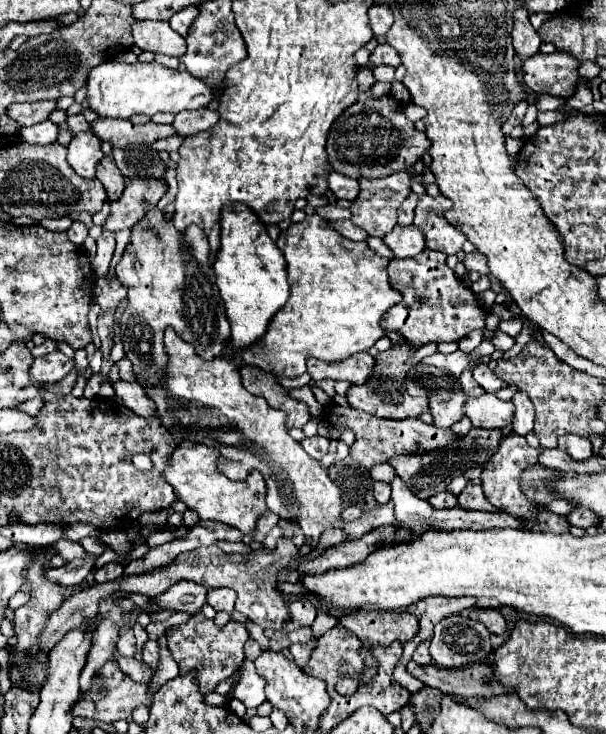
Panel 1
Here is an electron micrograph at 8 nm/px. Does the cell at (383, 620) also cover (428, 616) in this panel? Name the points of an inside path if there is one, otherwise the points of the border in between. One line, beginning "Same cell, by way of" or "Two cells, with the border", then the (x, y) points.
Two cells, with the border (404, 643), (407, 642), (407, 640), (410, 640), (412, 637), (415, 637), (415, 634), (417, 634), (419, 629), (418, 616), (412, 610)

